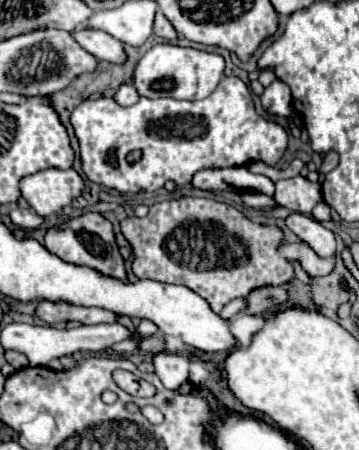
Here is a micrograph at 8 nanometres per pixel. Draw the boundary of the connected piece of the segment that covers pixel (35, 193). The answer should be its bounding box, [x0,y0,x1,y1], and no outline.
[19,167,85,217]

